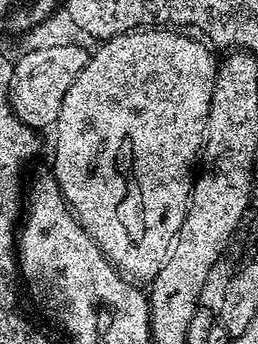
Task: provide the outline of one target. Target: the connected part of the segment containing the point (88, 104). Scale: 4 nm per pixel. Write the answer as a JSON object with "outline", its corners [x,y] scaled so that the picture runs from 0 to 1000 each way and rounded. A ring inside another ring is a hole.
{"outline":[[[574,76],[554,87],[492,93],[399,119],[384,137],[376,151],[360,148],[345,160],[318,215],[302,215],[302,227],[287,227],[287,250],[271,250],[271,262],[256,262],[256,285],[240,285],[240,320],[209,363],[217,456],[202,465],[194,500],[213,512],[252,584],[283,625],[295,628],[295,640],[314,651],[333,680],[372,698],[372,709],[403,733],[407,750],[496,814],[581,820],[612,797],[612,785],[628,785],[643,750],[667,733],[667,701],[694,680],[705,645],[721,634],[729,578],[744,561],[752,480],[791,427],[791,387],[806,381],[806,323],[829,273],[845,174],[841,166],[822,166],[826,142],[787,113],[713,87],[671,87],[651,76]]]}

